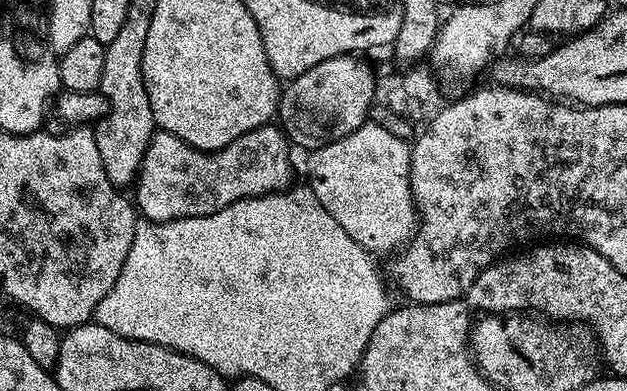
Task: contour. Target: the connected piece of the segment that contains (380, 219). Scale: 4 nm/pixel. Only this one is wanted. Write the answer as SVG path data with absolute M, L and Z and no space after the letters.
M370 122L362 124L353 134L345 134L345 138L337 138L320 148L310 149L307 160L306 183L317 194L317 202L333 214L341 226L345 226L345 234L360 244L366 252L380 254L402 249L417 231L417 209L415 195L411 192L411 144L397 138L397 134L389 134L389 130L381 130L381 126Z

